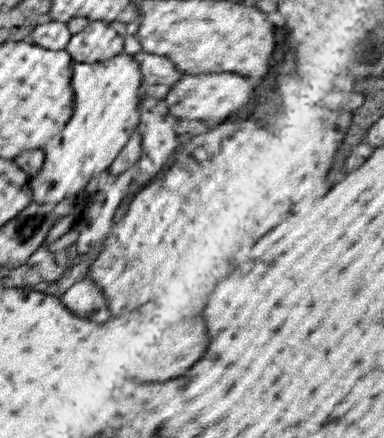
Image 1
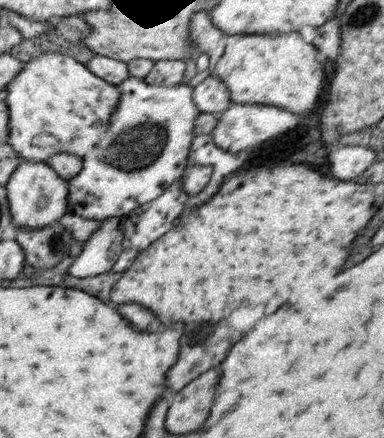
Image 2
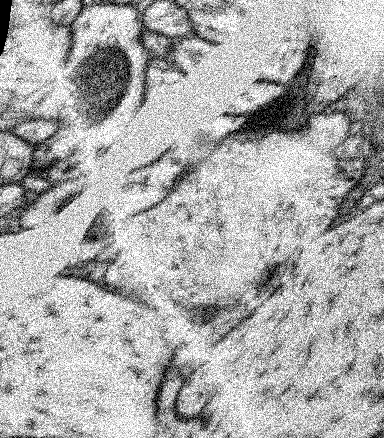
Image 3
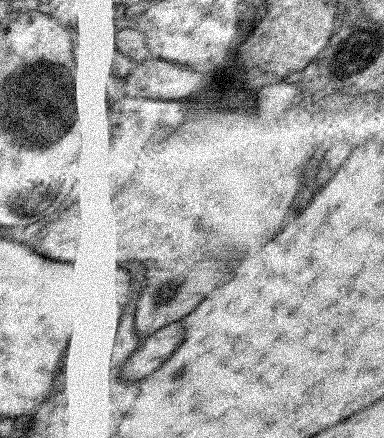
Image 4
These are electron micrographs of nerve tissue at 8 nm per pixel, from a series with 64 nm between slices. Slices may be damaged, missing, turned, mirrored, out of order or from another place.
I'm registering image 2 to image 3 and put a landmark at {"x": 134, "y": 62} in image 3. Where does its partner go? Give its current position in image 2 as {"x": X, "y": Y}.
{"x": 174, "y": 137}

